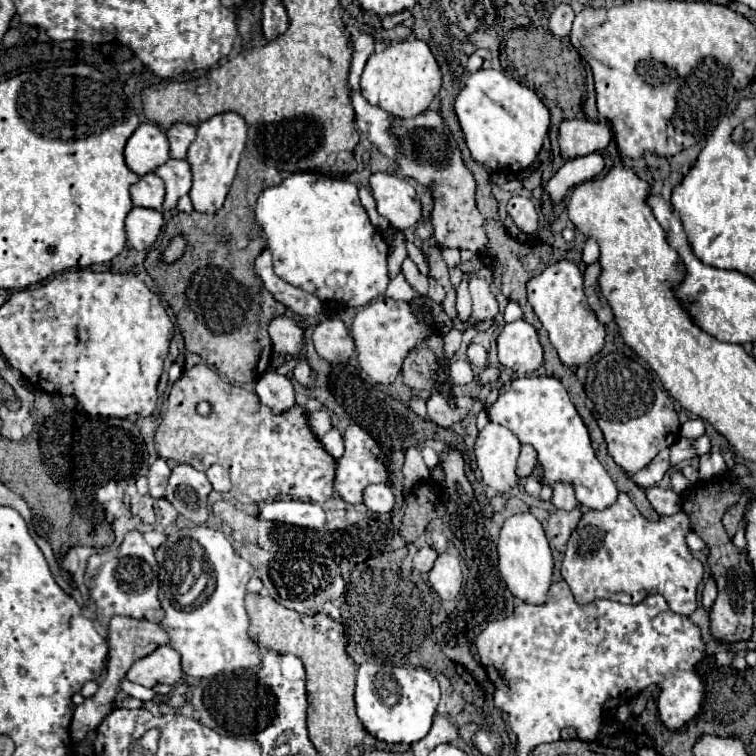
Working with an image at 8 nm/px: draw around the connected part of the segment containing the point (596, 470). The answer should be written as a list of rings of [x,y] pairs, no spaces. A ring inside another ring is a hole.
[[[549,375],[513,379],[509,391],[501,393],[489,407],[489,419],[505,425],[521,443],[537,451],[539,465],[543,467],[543,485],[553,487],[557,481],[573,485],[577,501],[587,509],[607,509],[615,503],[615,483],[595,457],[589,431],[559,379]]]

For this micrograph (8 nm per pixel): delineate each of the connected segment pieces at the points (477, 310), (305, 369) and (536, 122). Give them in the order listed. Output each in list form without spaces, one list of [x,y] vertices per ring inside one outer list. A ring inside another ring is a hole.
[[[469,279],[469,287],[471,287],[471,319],[477,321],[489,321],[497,315],[497,301],[493,297],[493,293],[489,291],[489,283],[485,279]]]
[[[299,361],[297,369],[293,371],[293,379],[299,381],[301,385],[305,385],[305,387],[313,387],[315,377],[311,377],[311,367],[307,365],[307,361]]]
[[[479,69],[471,73],[453,107],[471,157],[489,171],[511,169],[517,173],[529,167],[549,131],[549,109],[535,91],[505,77],[497,69]]]

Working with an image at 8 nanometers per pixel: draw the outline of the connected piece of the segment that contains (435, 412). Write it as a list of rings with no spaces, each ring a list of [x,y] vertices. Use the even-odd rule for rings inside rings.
[[[431,393],[427,399],[427,415],[439,427],[453,427],[457,421],[463,421],[471,411],[475,399],[471,397],[457,397],[457,407],[451,409],[449,401],[441,393]]]

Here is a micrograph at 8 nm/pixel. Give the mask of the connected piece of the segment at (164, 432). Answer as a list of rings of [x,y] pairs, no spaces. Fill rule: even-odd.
[[[199,363],[187,371],[171,385],[171,393],[167,399],[167,409],[163,413],[161,425],[155,435],[155,451],[163,459],[187,461],[195,465],[195,469],[205,471],[209,465],[221,465],[231,475],[231,497],[239,503],[261,503],[275,499],[279,495],[289,495],[293,499],[309,499],[323,503],[333,495],[333,481],[335,481],[335,459],[323,449],[317,435],[311,431],[307,423],[309,411],[303,405],[293,405],[291,409],[273,415],[267,405],[259,401],[253,391],[247,391],[239,385],[231,385],[223,381],[215,369],[205,363]],[[199,401],[211,403],[209,415],[199,415],[197,405]]]

